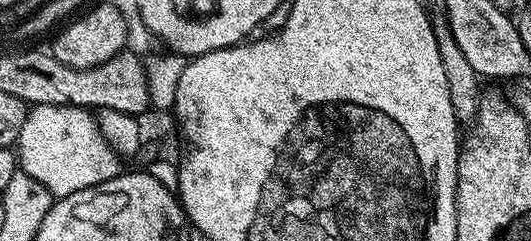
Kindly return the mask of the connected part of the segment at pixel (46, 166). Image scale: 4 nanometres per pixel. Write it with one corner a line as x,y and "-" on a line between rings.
33,105
16,143
21,173
32,176
57,199
99,186
121,173
121,157
105,139
99,121
87,108
72,105

